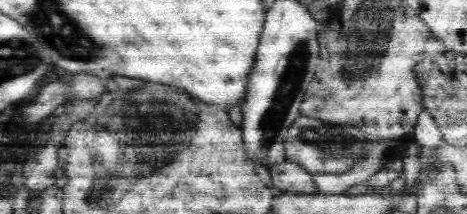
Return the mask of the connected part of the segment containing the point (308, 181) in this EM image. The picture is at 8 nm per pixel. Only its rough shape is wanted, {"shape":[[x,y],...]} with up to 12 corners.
{"shape":[[289,161],[269,169],[275,190],[318,196],[313,174]]}

